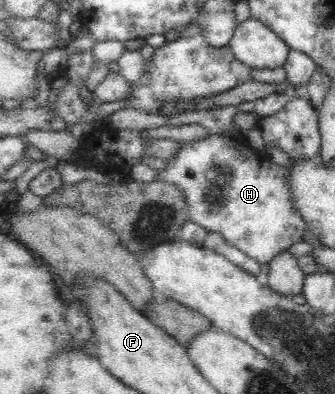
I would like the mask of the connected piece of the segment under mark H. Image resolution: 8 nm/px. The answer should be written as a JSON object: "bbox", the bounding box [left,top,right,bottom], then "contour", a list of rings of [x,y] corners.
{"bbox":[155,134,306,264],"contour":[[[210,134],[202,140],[180,142],[166,165],[155,170],[155,179],[175,185],[184,192],[189,220],[209,232],[219,233],[231,246],[243,251],[258,264],[267,264],[279,251],[288,250],[302,241],[306,222],[294,204],[290,190],[290,168],[270,162],[265,154],[256,152],[246,143],[244,135]]]}

